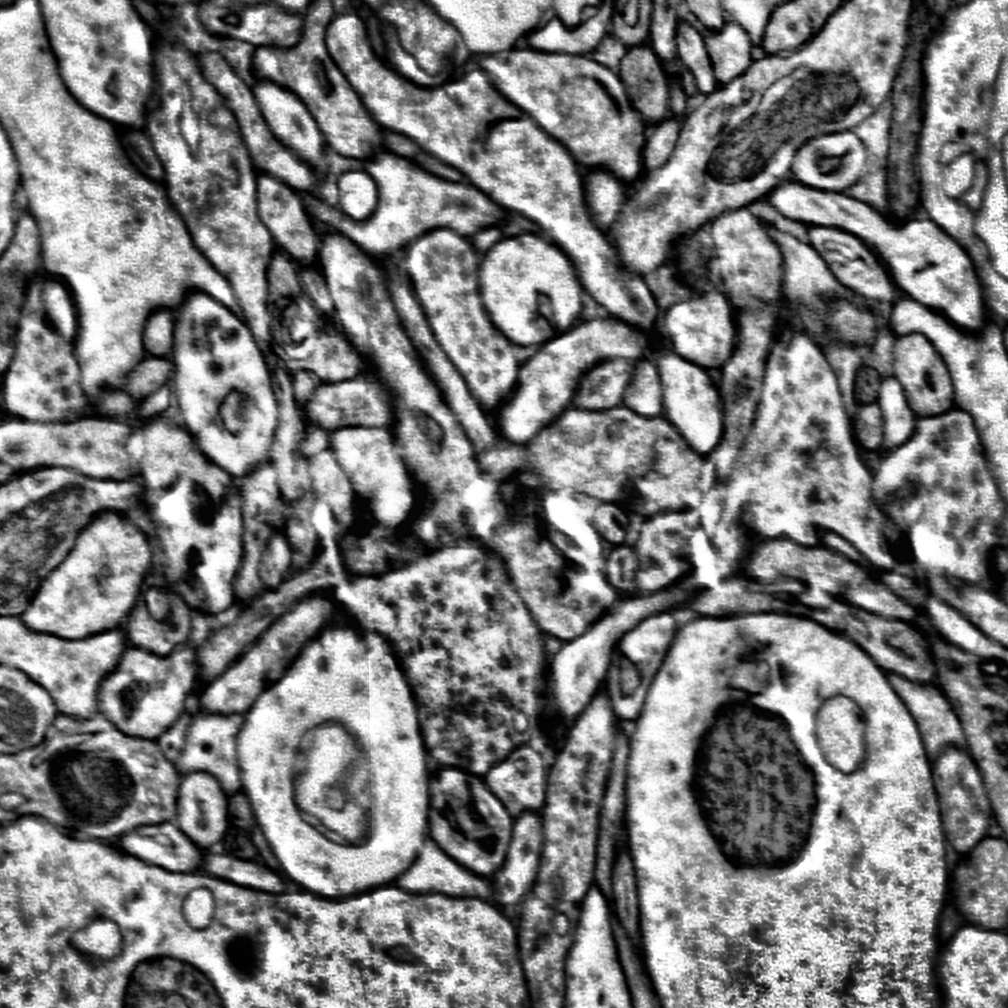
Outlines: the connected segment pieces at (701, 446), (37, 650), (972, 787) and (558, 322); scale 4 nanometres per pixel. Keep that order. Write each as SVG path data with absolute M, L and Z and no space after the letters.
M675 354L664 356L658 367L661 390L664 392L663 415L668 423L676 427L677 432L687 442L689 448L701 454L709 454L725 439L722 399L717 385L705 369L691 364L684 357Z
M116 630L92 636L89 640L63 640L37 632L34 632L34 637L40 640L40 644L32 644L32 674L29 679L33 685L50 694L64 716L97 715L100 689L115 672L126 651L125 637Z
M948 750L937 759L934 764L934 779L936 790L940 798L940 806L944 818L944 831L946 840L953 849L956 848L964 854L971 854L981 842L986 838L984 832L988 824L984 821L986 816L986 804L981 799L984 792L984 779L980 776L980 771L972 763L972 757L963 751Z
M540 239L504 240L501 244L494 245L492 253L485 260L483 257L482 267L478 272L484 311L492 319L496 331L504 337L505 341L513 345L521 344L522 347L528 348L527 350L547 344L553 336L557 335L558 330L573 327L581 319L580 311L584 308L584 300L586 304L586 296L572 261L547 239Z

